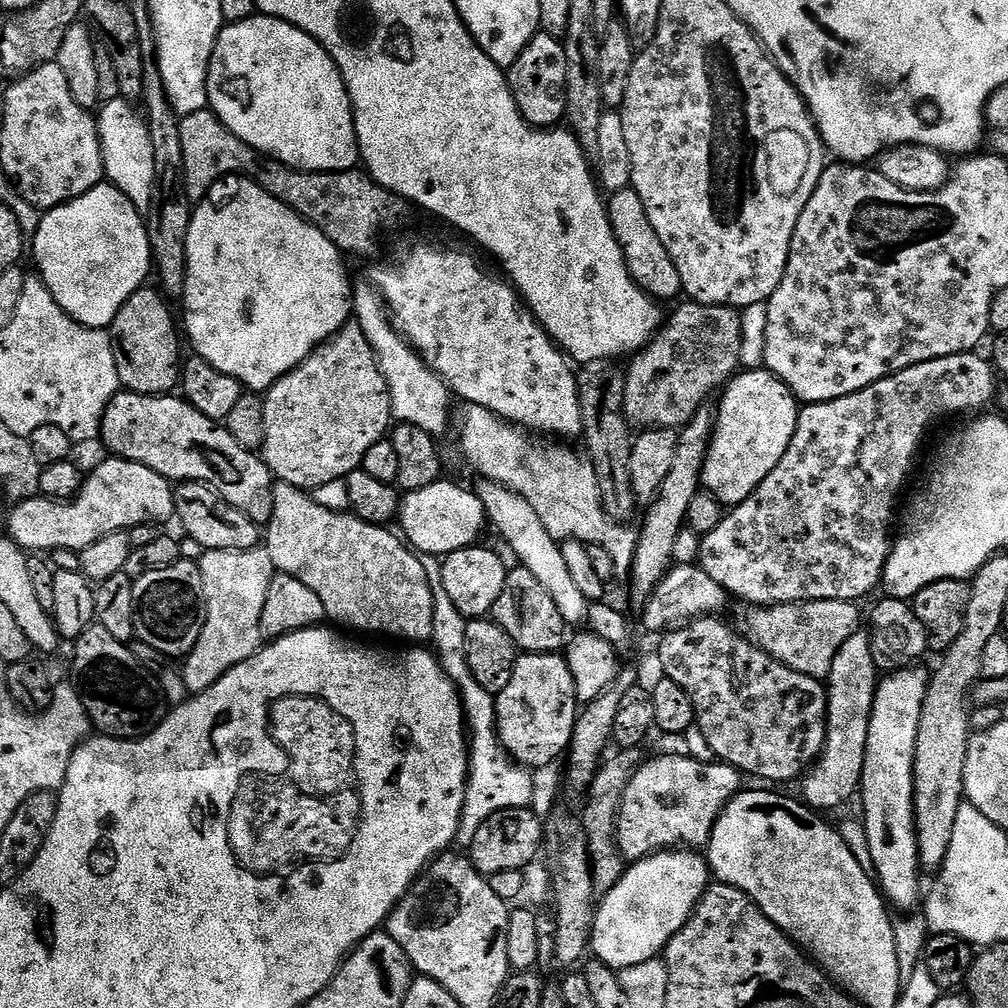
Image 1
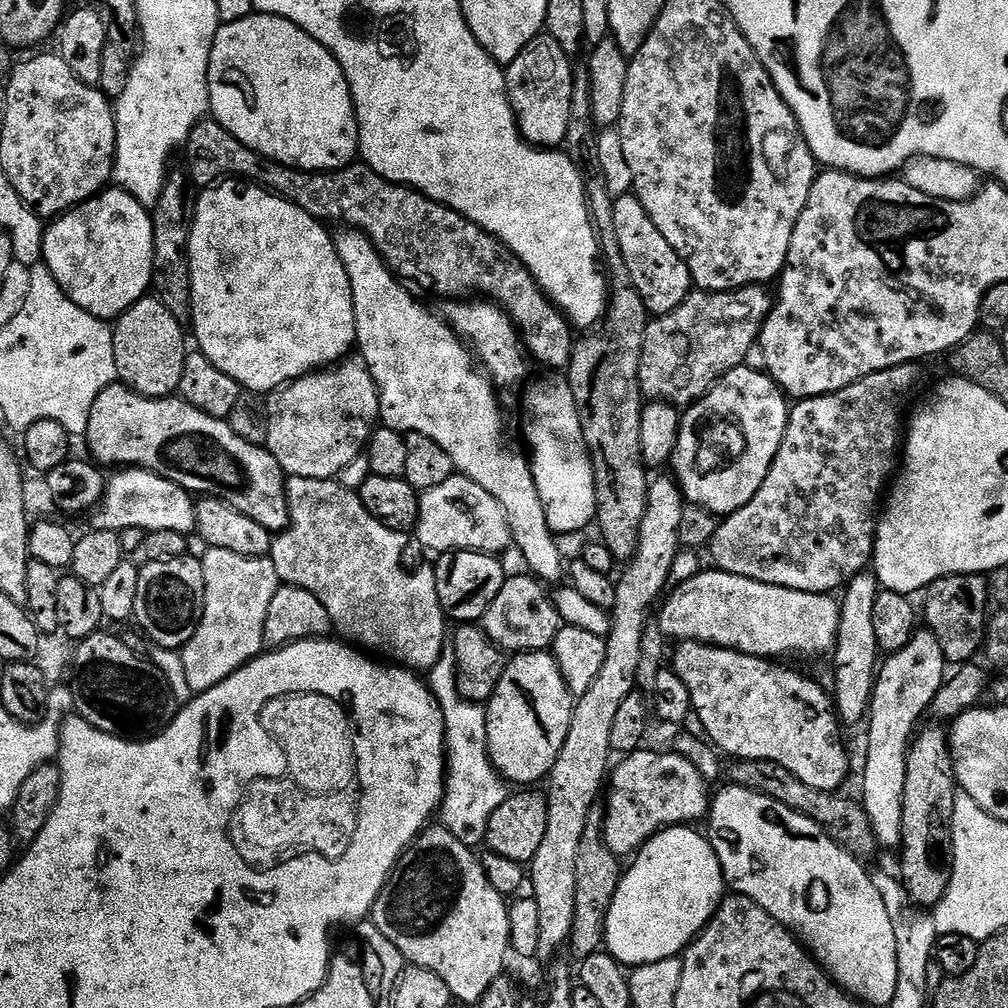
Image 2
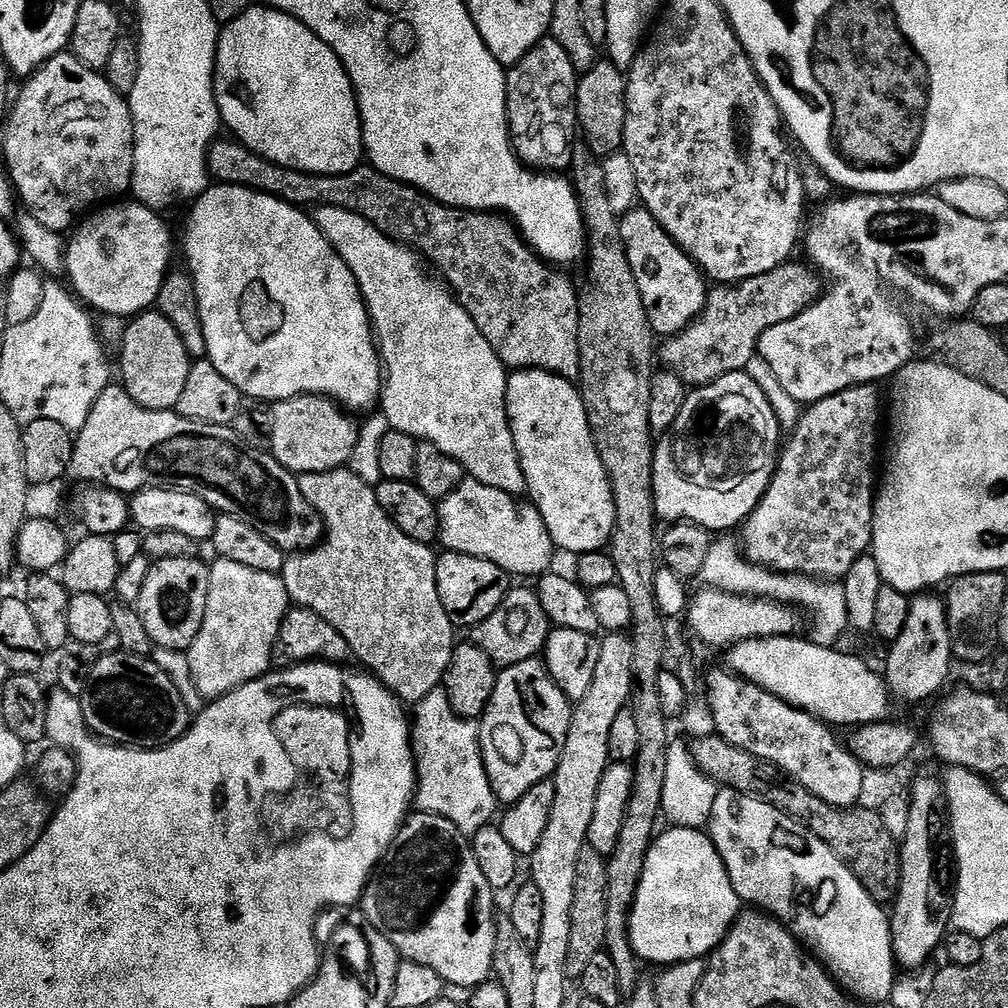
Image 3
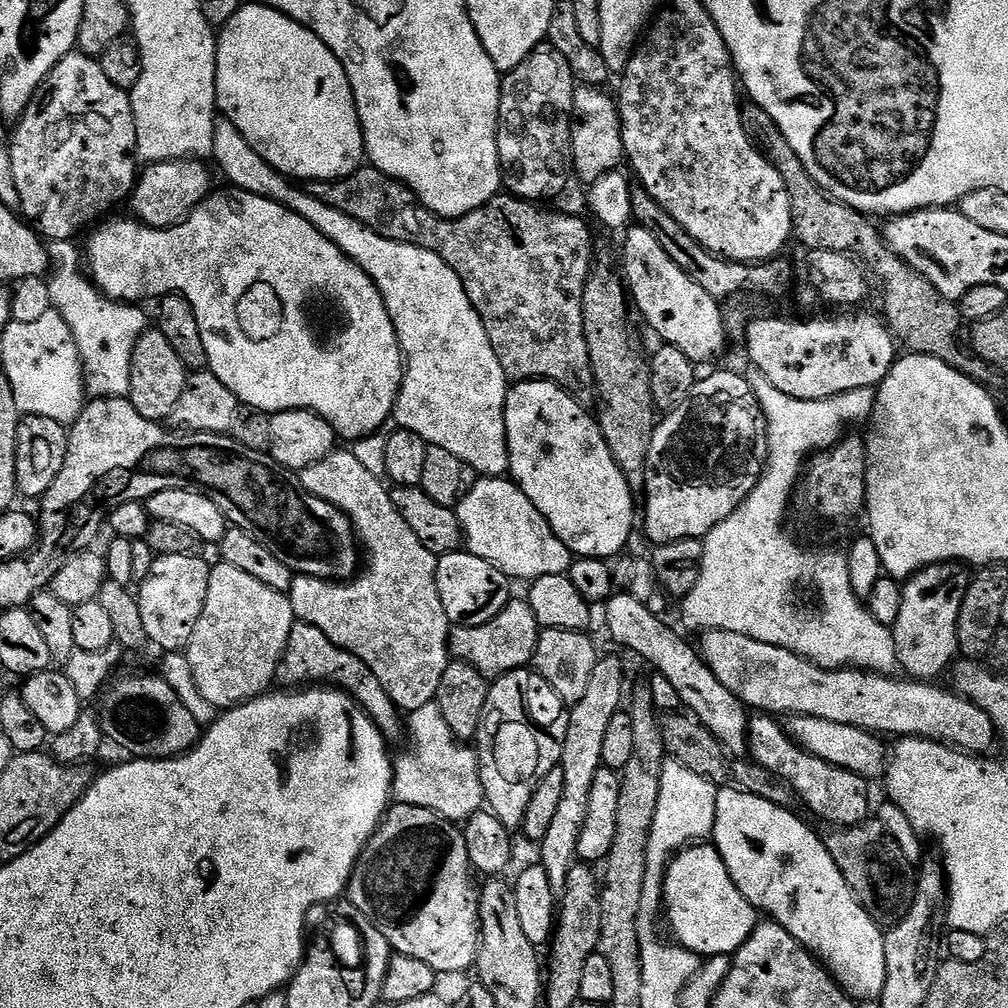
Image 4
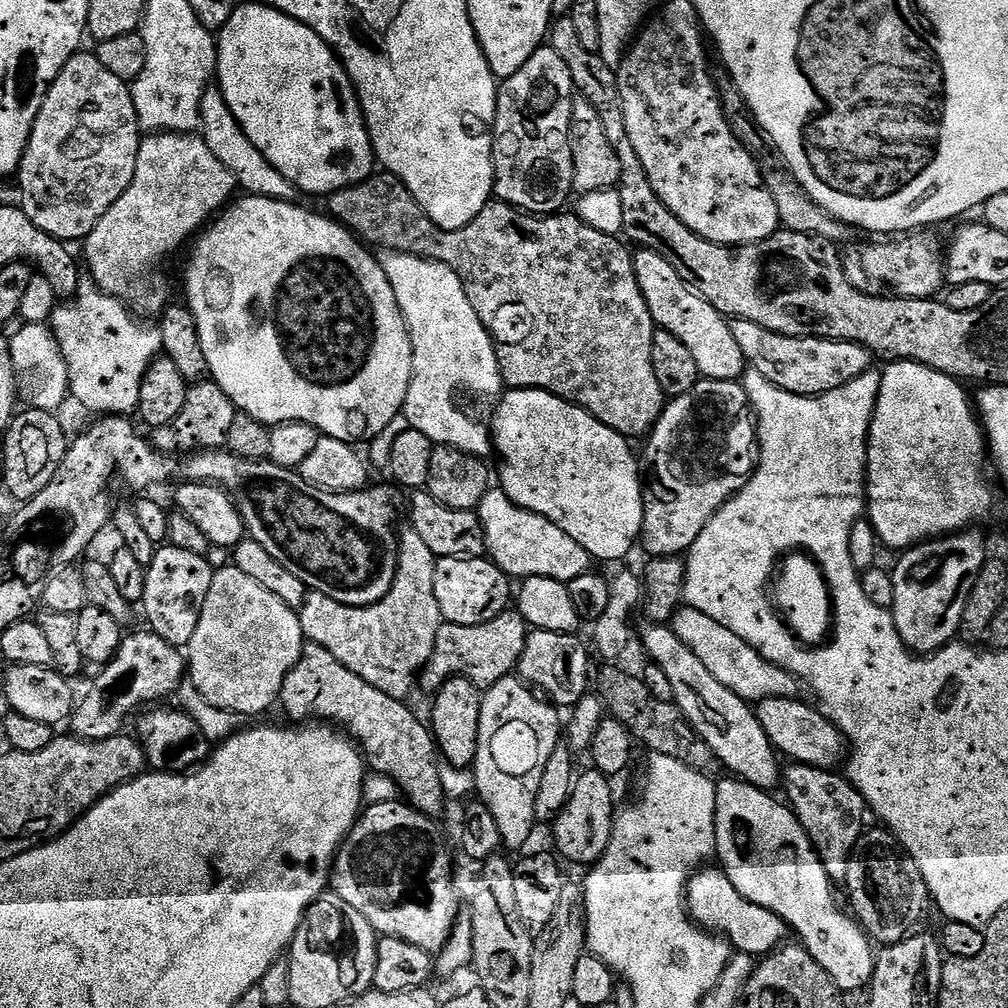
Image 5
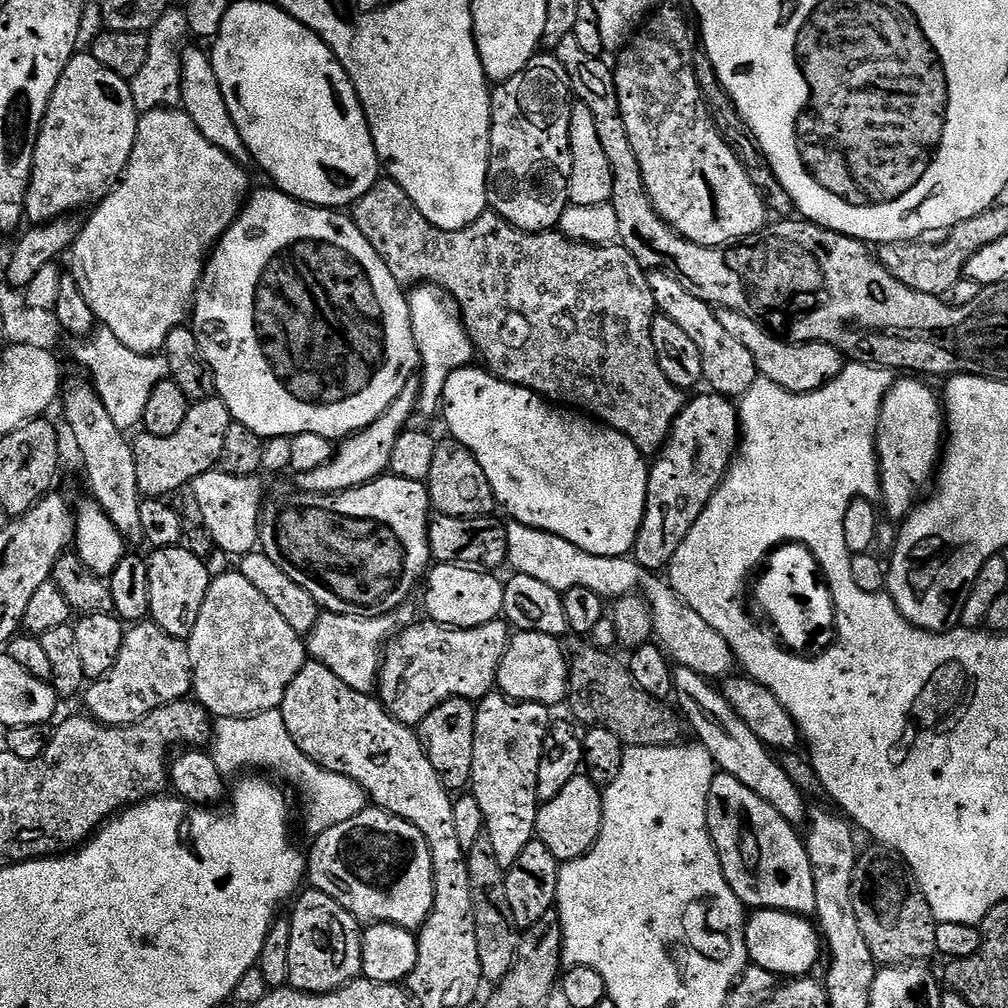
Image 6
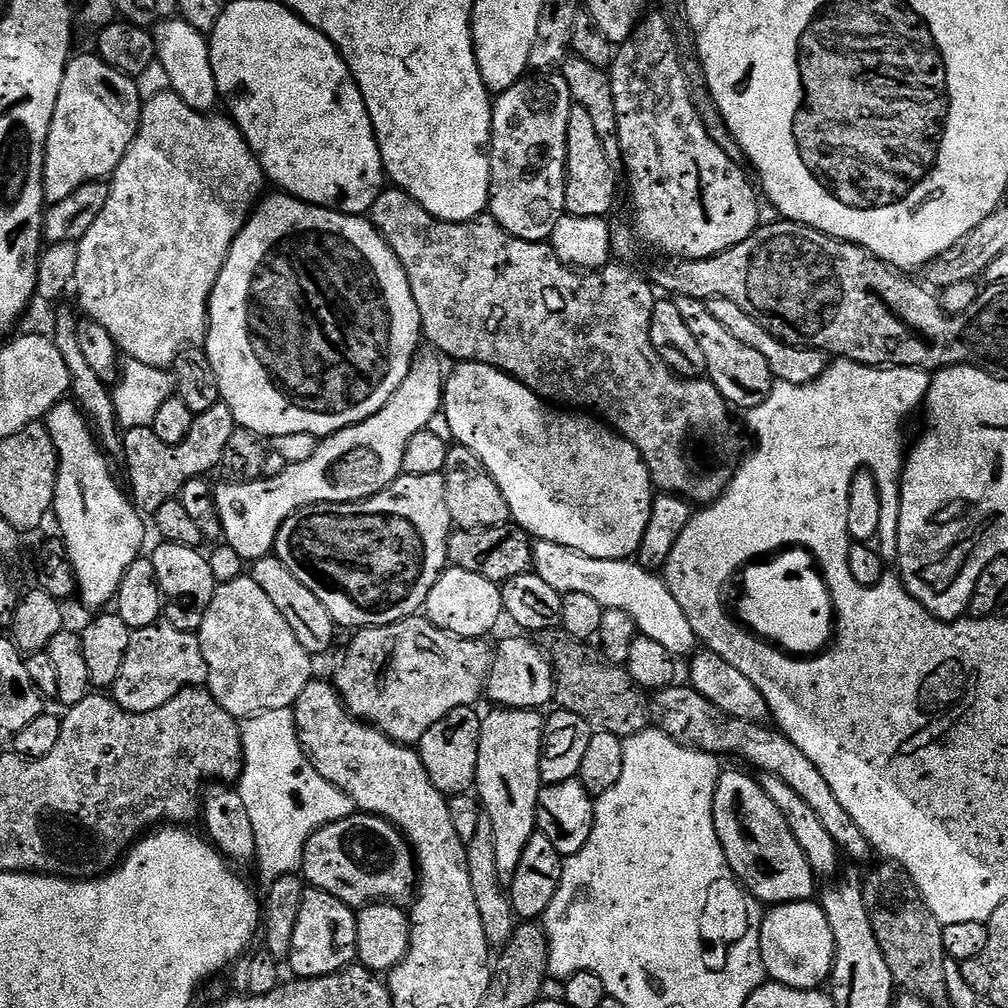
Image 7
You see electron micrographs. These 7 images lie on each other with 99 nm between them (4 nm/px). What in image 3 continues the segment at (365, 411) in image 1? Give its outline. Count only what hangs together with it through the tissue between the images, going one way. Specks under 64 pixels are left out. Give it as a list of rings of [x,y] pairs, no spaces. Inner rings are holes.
[[[295,396],[289,400],[277,400],[271,408],[272,413],[268,416],[268,440],[272,443],[270,455],[285,470],[293,474],[329,472],[349,463],[359,438],[358,424],[351,420],[353,417],[335,400],[327,396]]]

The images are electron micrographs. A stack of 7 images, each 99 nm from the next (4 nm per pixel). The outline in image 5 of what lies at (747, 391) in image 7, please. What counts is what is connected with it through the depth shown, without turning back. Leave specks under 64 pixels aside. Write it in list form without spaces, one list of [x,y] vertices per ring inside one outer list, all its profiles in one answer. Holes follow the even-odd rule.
[[[637,251],[634,256],[634,274],[657,329],[674,334],[674,338],[678,338],[678,342],[690,350],[703,379],[739,381],[743,377],[746,361],[732,333],[731,323],[722,313],[714,310],[706,298],[682,282],[678,270],[674,270],[674,266],[670,266],[662,254]]]

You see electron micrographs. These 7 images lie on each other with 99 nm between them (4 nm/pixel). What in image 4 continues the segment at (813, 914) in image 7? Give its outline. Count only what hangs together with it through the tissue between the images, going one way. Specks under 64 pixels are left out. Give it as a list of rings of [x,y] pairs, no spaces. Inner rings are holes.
[[[712,842],[697,843],[673,856],[664,874],[662,912],[668,915],[671,939],[701,958],[731,957],[758,923],[758,909],[740,893]]]

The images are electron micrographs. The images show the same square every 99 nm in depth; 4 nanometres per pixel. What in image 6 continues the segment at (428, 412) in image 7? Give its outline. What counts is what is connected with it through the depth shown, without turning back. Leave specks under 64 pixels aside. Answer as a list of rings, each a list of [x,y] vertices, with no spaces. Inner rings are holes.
[[[410,382],[398,394],[398,398],[392,405],[381,414],[368,428],[363,428],[360,432],[354,432],[347,437],[333,451],[332,458],[322,467],[313,472],[302,472],[295,477],[295,487],[302,492],[345,492],[351,488],[357,488],[363,484],[377,480],[379,476],[385,475],[392,467],[392,455],[394,454],[394,444],[401,432],[405,431],[408,419],[412,416],[412,411],[417,411],[420,402],[420,384]],[[223,470],[202,474],[190,485],[191,499],[198,506],[204,528],[212,536],[212,543],[229,558],[247,556],[260,544],[262,509],[266,503],[264,488],[256,476],[235,476]]]

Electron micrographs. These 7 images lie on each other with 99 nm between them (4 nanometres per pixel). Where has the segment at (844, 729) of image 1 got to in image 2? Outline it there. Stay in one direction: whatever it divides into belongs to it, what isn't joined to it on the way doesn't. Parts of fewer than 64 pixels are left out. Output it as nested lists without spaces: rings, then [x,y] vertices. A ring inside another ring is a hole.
[[[871,571],[859,572],[843,589],[842,603],[840,604],[840,625],[838,626],[834,657],[836,656],[836,692],[834,691],[834,707],[843,723],[856,724],[869,715],[872,703],[872,690],[878,675],[878,660],[880,652],[878,638],[874,638],[874,602],[876,595],[882,591],[875,575]]]

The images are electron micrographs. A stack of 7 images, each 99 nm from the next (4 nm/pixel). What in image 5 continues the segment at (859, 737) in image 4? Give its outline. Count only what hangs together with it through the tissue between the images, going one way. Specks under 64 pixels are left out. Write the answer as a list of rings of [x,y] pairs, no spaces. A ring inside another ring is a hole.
[[[768,697],[755,705],[754,711],[766,738],[781,757],[809,764],[811,768],[836,770],[845,763],[846,741],[839,730],[822,715],[819,707],[803,704],[800,698]],[[812,707],[812,708],[811,708]]]

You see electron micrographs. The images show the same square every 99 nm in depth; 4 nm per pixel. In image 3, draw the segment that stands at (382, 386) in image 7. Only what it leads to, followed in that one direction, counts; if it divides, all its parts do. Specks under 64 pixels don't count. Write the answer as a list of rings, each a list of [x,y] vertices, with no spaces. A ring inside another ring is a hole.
[[[221,184],[210,186],[196,197],[191,205],[192,213],[188,216],[188,229],[184,232],[184,252],[188,255],[187,271],[196,287],[196,310],[200,313],[200,336],[204,340],[206,358],[229,382],[238,386],[241,397],[252,400],[289,400],[295,396],[327,396],[337,404],[353,413],[363,408],[375,409],[382,391],[382,361],[378,345],[374,339],[372,320],[368,317],[368,307],[360,293],[358,282],[346,266],[346,262],[332,249],[332,243],[322,234],[322,230],[312,220],[303,207],[287,204],[277,196],[265,192],[256,192],[244,188],[241,184]],[[124,202],[109,203],[79,221],[78,227],[71,233],[72,240],[70,236],[67,241],[62,264],[66,272],[68,268],[68,276],[72,279],[71,291],[89,309],[97,308],[104,316],[131,318],[149,311],[155,305],[158,290],[162,290],[164,278],[170,271],[168,259],[172,256],[172,236],[164,225],[165,217],[161,213],[139,202],[120,203]]]

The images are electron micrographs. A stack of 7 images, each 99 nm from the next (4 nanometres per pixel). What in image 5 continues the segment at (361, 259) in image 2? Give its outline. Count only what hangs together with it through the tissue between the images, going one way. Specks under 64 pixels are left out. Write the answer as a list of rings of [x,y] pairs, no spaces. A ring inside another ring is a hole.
[[[210,86],[202,94],[199,131],[206,146],[210,146],[210,154],[214,154],[214,158],[218,158],[218,162],[222,162],[222,166],[226,166],[226,170],[232,172],[241,193],[275,200],[297,199],[298,189],[286,178],[282,178],[282,174],[278,174],[278,170],[274,170],[274,166],[266,162],[264,155],[250,142],[250,138],[246,138],[234,114],[230,114],[230,106],[226,106],[224,95],[221,94],[219,87]],[[388,252],[385,257],[382,260],[384,273],[394,290],[394,298],[398,298],[398,306],[402,310],[402,318],[412,343],[412,377],[402,409],[410,428],[418,430],[418,434],[426,434],[433,445],[453,448],[471,456],[491,457],[494,449],[489,425],[485,421],[483,424],[475,420],[470,413],[460,409],[460,395],[463,392],[493,398],[501,395],[505,383],[498,366],[492,335],[484,329],[478,314],[474,314],[474,306],[470,306],[470,298],[466,298],[466,290],[453,268],[407,252]]]

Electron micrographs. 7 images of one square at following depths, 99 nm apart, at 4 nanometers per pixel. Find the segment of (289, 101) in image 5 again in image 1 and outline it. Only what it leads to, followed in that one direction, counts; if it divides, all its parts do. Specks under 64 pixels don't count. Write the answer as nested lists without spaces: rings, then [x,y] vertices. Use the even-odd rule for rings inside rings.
[[[257,14],[237,24],[225,23],[208,63],[211,111],[242,142],[265,157],[303,172],[350,172],[361,163],[352,103],[338,66],[313,36],[273,16]]]

